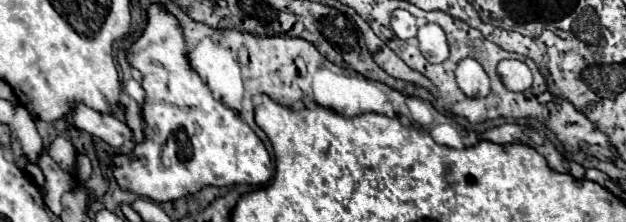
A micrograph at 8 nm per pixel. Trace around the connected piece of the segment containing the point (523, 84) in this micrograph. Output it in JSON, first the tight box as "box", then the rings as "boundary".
{"box":[496,60,532,92],"boundary":[[[502,60],[496,66],[502,84],[512,92],[524,92],[532,86],[532,72],[520,60]]]}

